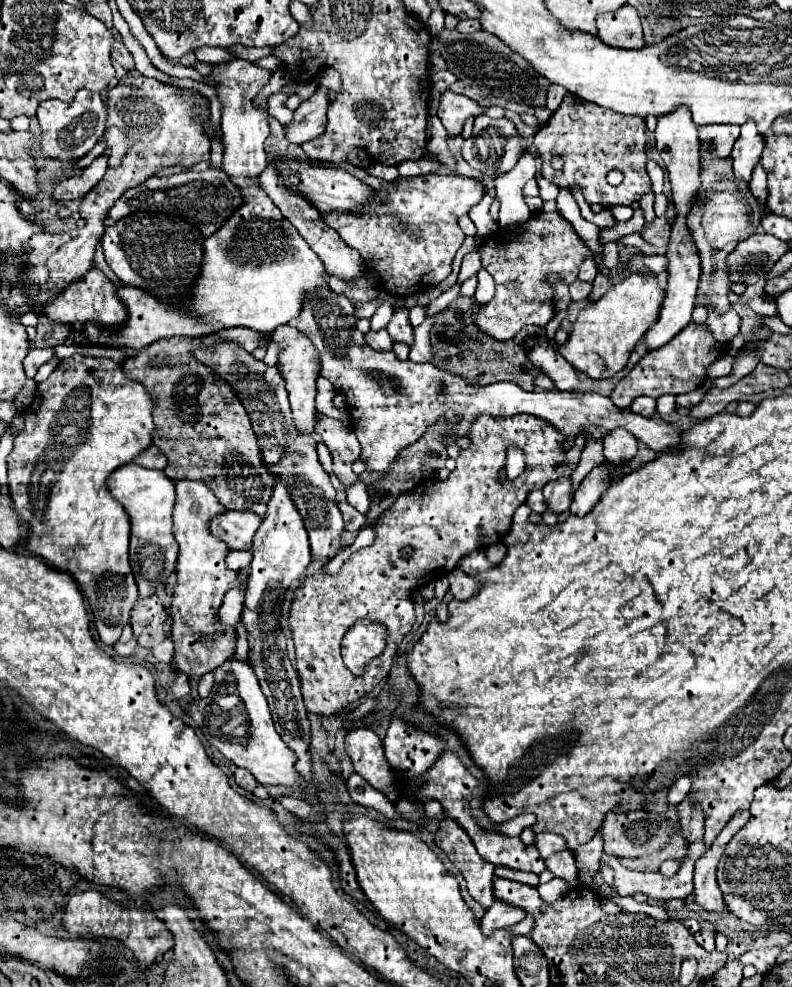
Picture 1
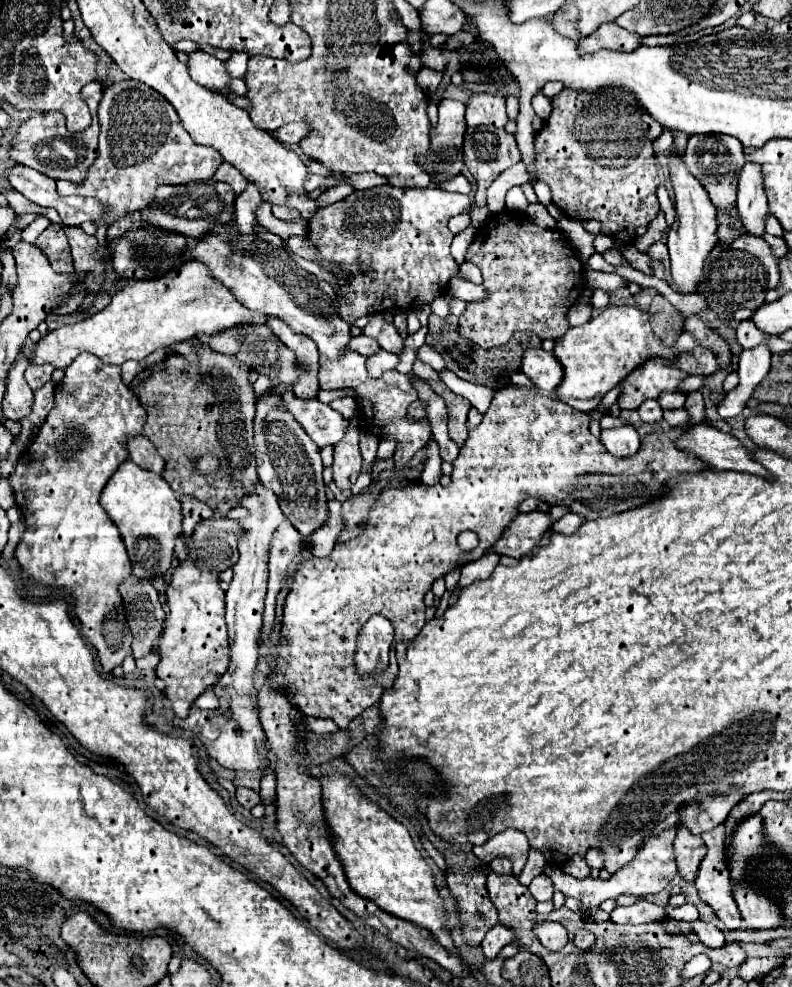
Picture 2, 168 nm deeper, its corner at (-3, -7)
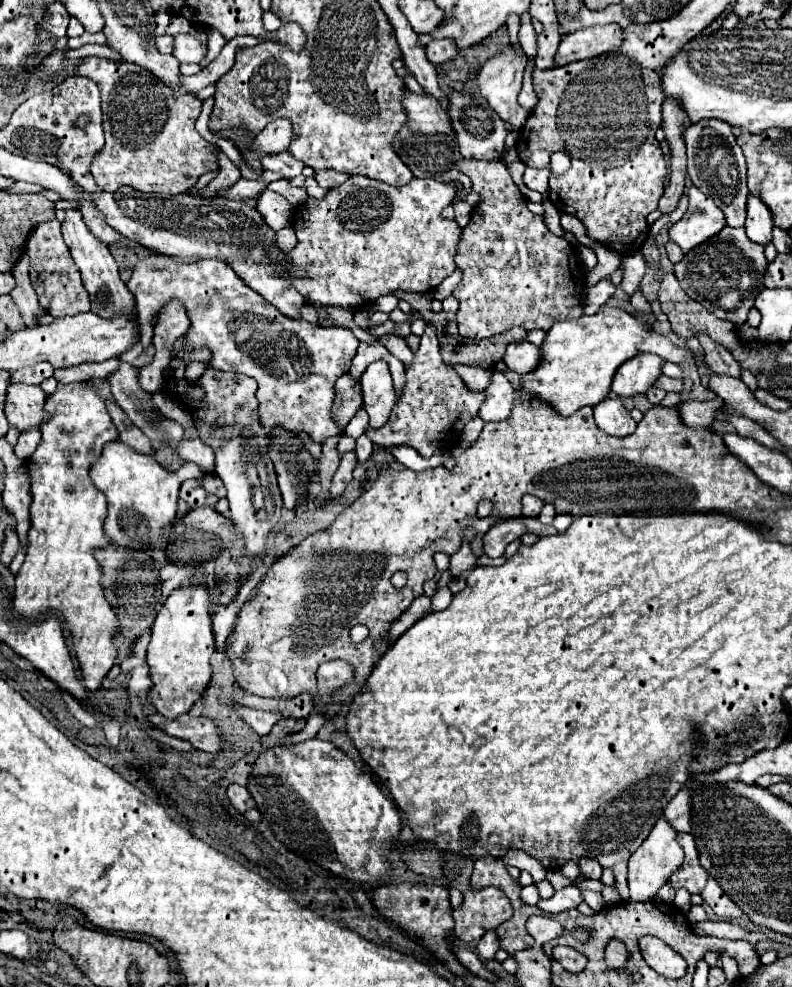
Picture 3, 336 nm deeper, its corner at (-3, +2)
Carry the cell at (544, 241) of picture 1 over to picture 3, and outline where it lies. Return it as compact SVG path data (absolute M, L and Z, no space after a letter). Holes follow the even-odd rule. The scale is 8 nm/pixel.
M460 159L456 169L470 177L472 191L480 195L480 203L472 209L472 219L462 231L460 251L456 255L456 267L462 271L462 281L454 289L458 299L458 333L462 337L486 339L504 333L512 327L544 329L548 331L556 321L582 317L582 293L586 285L586 271L574 247L548 231L540 215L534 215L526 207L526 197L514 185L506 165L502 161Z

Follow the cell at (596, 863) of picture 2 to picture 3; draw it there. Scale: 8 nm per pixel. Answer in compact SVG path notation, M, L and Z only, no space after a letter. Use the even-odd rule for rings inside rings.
M580 859L580 871L588 879L600 879L602 877L602 867L596 859Z

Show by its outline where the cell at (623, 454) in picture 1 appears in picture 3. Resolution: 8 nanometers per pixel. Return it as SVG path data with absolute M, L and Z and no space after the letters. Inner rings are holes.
M606 397L604 401L594 405L594 419L596 425L614 437L626 437L632 435L636 429L636 421L630 417L630 411L624 407L622 399L610 399Z

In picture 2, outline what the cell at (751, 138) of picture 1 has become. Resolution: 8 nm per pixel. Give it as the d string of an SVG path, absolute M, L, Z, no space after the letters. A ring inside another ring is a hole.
M746 160L746 164L738 172L738 212L744 220L744 226L750 234L762 236L764 234L764 218L768 214L768 200L762 188L762 176L760 176L760 164L752 164L752 160Z

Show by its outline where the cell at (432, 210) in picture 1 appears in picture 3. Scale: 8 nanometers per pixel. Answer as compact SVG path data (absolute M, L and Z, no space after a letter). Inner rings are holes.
M352 175L340 187L330 189L322 199L308 197L296 207L292 227L296 231L298 245L288 253L292 265L302 269L306 277L300 277L296 269L290 269L288 273L292 275L292 285L306 299L344 309L364 309L368 303L374 303L378 297L396 289L430 293L456 269L454 255L458 253L462 229L458 223L446 221L440 215L442 209L452 203L454 195L456 189L450 183L434 179L414 177L408 185L392 187L364 175Z

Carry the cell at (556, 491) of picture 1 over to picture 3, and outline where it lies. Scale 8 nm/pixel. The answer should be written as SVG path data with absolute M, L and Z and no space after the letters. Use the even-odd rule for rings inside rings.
M504 519L498 521L492 531L488 531L484 535L484 555L488 557L500 557L504 555L504 549L508 543L512 543L514 539L520 539L526 533L526 525L524 519Z

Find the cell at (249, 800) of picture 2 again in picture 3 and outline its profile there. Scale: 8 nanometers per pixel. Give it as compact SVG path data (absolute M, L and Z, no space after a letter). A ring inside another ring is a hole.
M230 785L228 791L226 791L226 795L228 795L232 807L236 807L238 813L246 813L248 809L254 807L254 799L250 797L248 789L242 787L242 785Z

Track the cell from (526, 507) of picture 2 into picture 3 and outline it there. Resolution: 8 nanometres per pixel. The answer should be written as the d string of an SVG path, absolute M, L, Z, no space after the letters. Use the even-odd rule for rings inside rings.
M524 495L524 499L522 499L522 515L524 515L524 517L538 517L542 505L544 505L544 503L540 503L538 497L534 497L534 495Z

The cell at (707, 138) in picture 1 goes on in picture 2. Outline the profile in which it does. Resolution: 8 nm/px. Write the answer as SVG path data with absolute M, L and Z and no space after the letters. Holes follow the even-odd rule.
M690 136L684 160L686 166L692 170L692 174L702 182L702 186L708 190L710 200L716 208L730 208L730 204L736 202L736 182L738 172L744 166L744 146L740 140L732 136Z

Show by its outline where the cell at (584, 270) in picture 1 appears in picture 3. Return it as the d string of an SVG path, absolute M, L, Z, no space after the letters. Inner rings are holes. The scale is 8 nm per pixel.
M636 253L636 255L628 255L622 259L622 269L624 269L624 279L622 279L620 287L624 289L624 293L628 297L632 297L636 291L640 291L640 281L644 277L646 263L644 263L642 255Z

